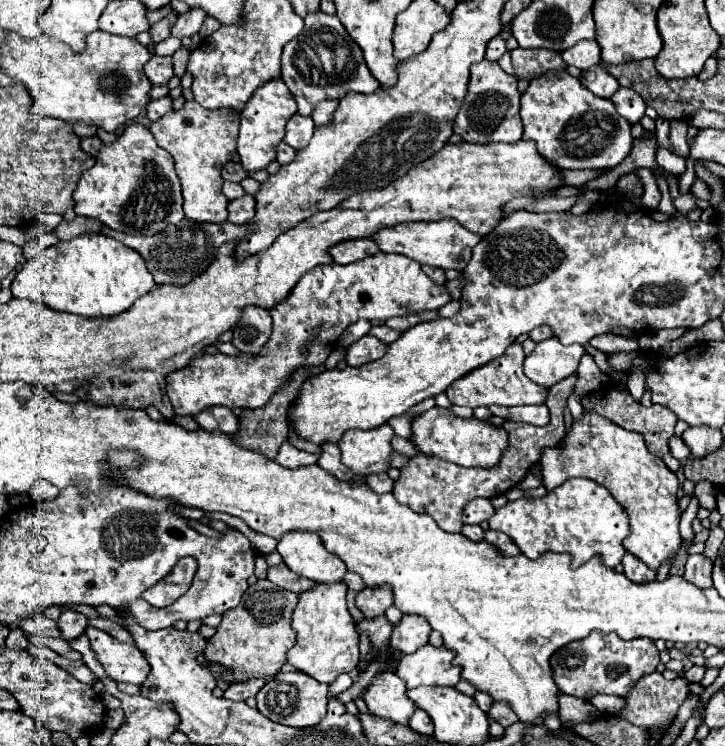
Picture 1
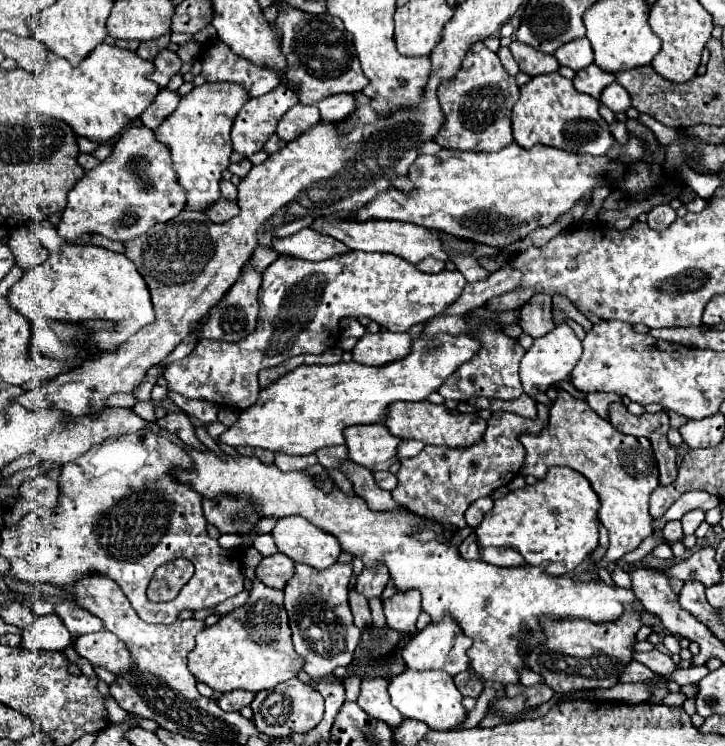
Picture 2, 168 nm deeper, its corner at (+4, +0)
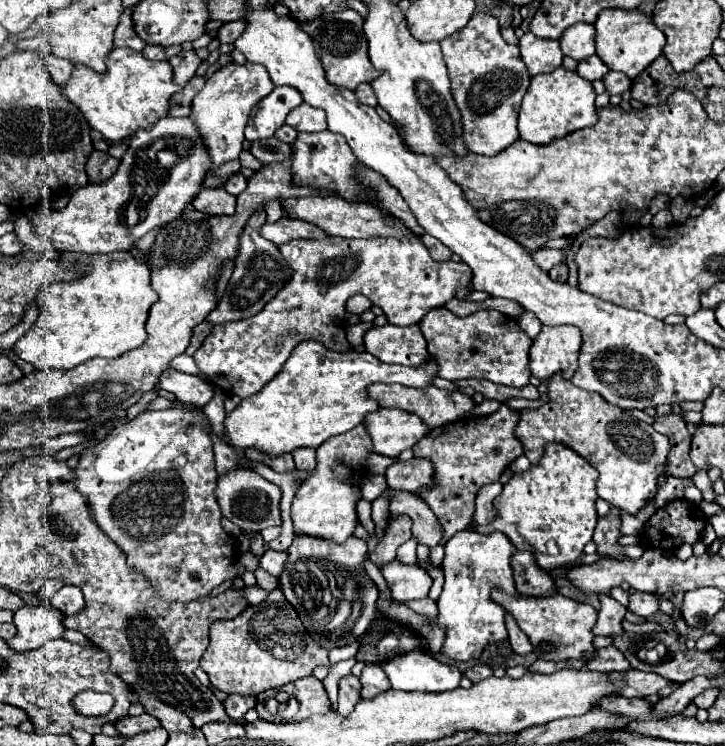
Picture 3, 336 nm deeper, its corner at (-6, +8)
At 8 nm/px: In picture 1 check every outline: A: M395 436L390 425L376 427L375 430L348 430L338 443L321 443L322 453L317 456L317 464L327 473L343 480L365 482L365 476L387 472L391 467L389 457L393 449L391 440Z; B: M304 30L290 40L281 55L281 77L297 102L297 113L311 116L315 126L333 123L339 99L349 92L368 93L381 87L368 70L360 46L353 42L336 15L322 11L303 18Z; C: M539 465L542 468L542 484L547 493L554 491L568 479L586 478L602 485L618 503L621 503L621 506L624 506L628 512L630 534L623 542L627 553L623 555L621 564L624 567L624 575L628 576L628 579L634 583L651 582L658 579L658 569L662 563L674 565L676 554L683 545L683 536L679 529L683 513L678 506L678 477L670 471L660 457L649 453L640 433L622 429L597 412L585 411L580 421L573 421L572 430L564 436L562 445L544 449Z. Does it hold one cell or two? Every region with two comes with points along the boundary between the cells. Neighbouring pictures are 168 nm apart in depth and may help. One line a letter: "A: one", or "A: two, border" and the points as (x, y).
A: two, border (337, 443), (341, 462), (351, 473), (364, 476)
B: two, border (338, 100), (327, 99), (321, 101), (310, 113), (311, 115)
C: two, border (627, 552), (635, 554), (657, 573)

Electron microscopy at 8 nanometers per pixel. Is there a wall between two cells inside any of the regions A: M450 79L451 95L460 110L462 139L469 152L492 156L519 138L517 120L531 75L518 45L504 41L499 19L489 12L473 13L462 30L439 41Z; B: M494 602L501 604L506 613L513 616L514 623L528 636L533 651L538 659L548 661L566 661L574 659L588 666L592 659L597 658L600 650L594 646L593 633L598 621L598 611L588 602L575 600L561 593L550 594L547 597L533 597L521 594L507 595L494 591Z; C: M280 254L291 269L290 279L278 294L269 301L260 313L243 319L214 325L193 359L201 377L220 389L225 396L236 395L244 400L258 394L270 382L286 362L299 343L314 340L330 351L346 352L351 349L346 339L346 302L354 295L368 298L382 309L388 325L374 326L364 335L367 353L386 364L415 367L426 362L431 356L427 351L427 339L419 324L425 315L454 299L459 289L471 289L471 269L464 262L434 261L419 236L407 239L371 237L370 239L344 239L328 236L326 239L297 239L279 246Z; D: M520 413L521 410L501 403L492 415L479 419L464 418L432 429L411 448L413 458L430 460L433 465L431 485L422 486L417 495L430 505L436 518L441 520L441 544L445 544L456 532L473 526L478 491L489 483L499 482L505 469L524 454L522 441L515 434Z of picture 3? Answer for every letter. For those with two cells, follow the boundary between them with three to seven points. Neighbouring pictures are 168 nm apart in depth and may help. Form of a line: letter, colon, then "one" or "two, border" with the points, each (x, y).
A: one
B: one
C: two, border (389, 323), (400, 326), (418, 325)
D: one

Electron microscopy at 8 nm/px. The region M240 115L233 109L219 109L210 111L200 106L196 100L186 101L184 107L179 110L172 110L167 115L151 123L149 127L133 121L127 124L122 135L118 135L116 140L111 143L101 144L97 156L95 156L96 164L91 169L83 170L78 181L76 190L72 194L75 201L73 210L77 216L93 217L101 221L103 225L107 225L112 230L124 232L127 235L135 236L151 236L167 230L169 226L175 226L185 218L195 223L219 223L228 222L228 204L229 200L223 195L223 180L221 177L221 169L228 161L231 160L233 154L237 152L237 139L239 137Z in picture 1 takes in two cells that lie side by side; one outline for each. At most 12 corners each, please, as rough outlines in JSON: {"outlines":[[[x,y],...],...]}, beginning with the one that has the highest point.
{"outlines":[[[196,100],[148,127],[174,157],[185,218],[228,222],[221,169],[240,115]],[[147,126],[101,144],[77,216],[157,235],[185,219],[174,157]]]}

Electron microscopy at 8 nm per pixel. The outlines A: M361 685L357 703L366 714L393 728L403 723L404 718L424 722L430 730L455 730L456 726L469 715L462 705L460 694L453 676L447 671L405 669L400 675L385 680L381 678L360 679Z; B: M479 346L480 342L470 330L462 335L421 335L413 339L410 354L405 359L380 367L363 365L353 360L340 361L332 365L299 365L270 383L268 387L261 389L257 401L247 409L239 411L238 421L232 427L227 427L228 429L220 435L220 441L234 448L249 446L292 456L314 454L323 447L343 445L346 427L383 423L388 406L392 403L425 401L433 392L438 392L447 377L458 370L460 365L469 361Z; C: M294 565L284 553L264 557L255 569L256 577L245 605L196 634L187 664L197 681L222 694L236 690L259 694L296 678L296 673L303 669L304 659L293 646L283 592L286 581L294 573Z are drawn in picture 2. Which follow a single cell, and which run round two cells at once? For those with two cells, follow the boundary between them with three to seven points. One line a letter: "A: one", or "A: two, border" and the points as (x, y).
A: two, border (389, 680), (387, 682), (387, 693), (390, 701), (405, 717)
B: one
C: two, border (255, 578), (268, 586), (282, 590)

